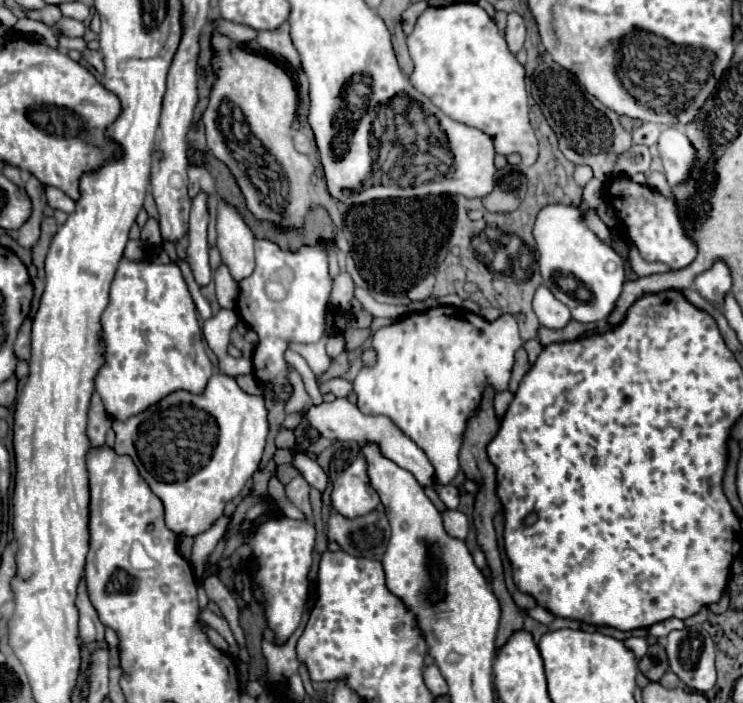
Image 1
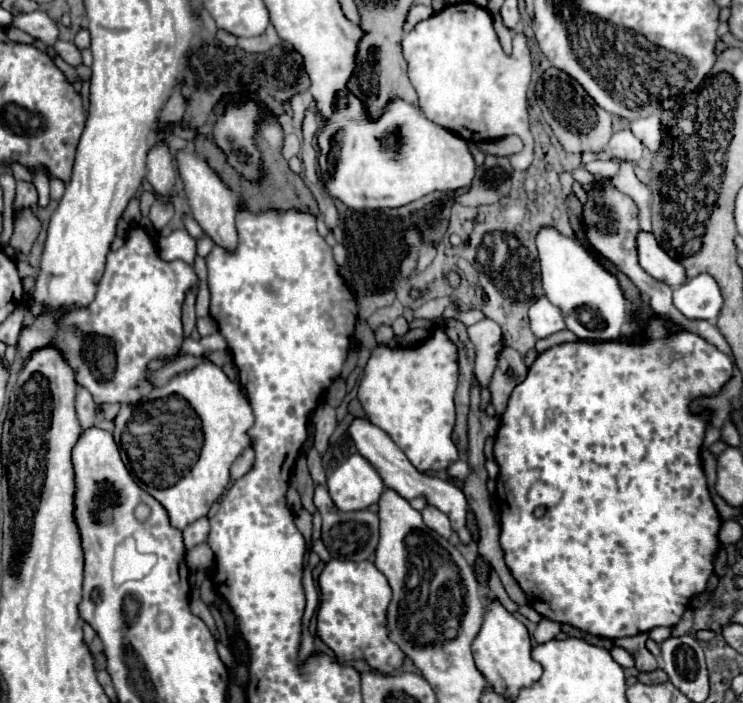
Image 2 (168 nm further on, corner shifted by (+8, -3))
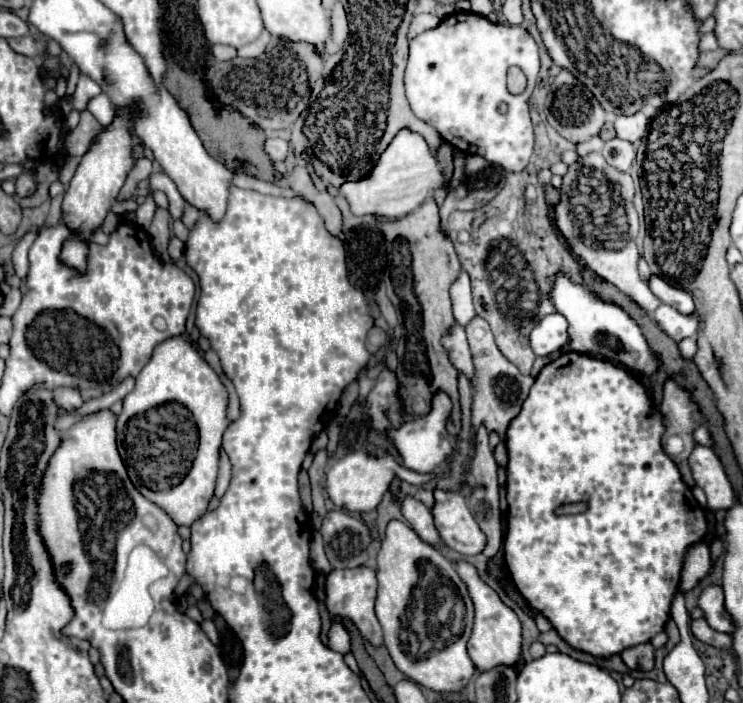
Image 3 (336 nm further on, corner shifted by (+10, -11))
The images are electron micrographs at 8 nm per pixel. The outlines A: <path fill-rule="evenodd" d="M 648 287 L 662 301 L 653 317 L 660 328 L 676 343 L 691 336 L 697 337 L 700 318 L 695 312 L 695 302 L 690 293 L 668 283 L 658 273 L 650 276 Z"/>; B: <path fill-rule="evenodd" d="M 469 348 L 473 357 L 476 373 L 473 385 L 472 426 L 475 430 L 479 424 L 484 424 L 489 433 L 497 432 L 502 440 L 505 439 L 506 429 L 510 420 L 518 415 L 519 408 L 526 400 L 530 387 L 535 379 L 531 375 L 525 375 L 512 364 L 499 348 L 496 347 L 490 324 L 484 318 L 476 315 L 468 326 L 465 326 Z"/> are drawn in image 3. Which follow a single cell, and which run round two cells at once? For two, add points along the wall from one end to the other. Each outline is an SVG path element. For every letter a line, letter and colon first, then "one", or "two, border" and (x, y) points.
A: two, border (662, 303), (669, 303), (687, 314), (694, 312)
B: one

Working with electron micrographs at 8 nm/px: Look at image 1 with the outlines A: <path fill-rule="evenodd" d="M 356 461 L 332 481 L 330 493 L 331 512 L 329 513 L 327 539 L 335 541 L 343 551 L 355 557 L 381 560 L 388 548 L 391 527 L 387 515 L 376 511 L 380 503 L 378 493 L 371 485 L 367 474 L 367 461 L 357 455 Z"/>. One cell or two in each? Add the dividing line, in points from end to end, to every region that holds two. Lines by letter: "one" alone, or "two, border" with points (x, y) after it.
A: two, border (331, 510), (333, 509), (348, 518), (362, 516), (371, 510), (375, 510)

